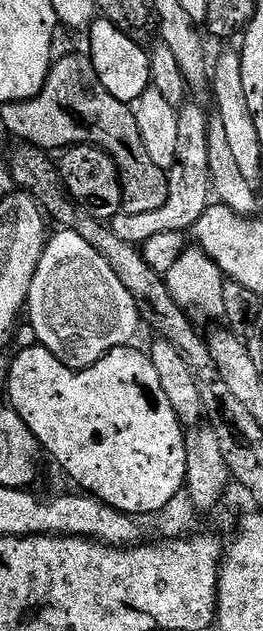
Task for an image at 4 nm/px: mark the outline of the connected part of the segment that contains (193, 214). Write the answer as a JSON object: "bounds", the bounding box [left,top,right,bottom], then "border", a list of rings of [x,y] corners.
{"bounds":[111,101,213,245],"border":[[[186,101],[180,107],[179,134],[175,145],[175,165],[168,172],[169,199],[158,211],[139,213],[138,215],[117,215],[111,220],[113,232],[122,241],[144,245],[151,237],[159,237],[159,233],[189,233],[197,226],[203,213],[211,206],[213,182],[209,168],[209,120],[210,116],[199,104]]]}

